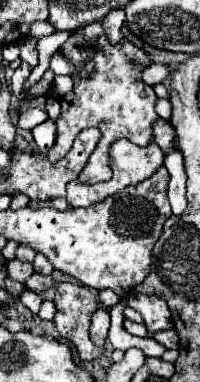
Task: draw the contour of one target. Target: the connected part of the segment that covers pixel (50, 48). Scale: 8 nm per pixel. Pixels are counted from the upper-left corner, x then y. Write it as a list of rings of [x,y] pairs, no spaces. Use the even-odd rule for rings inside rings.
[[[55,32],[55,34],[51,34],[51,36],[47,36],[47,38],[37,40],[39,62],[37,62],[37,66],[31,71],[29,80],[27,80],[27,84],[25,84],[27,90],[29,90],[33,84],[39,82],[43,76],[43,72],[49,68],[49,60],[51,60],[51,56],[53,56],[55,52],[59,52],[61,44],[67,42],[67,38],[69,38],[71,34],[73,34],[73,32]]]

